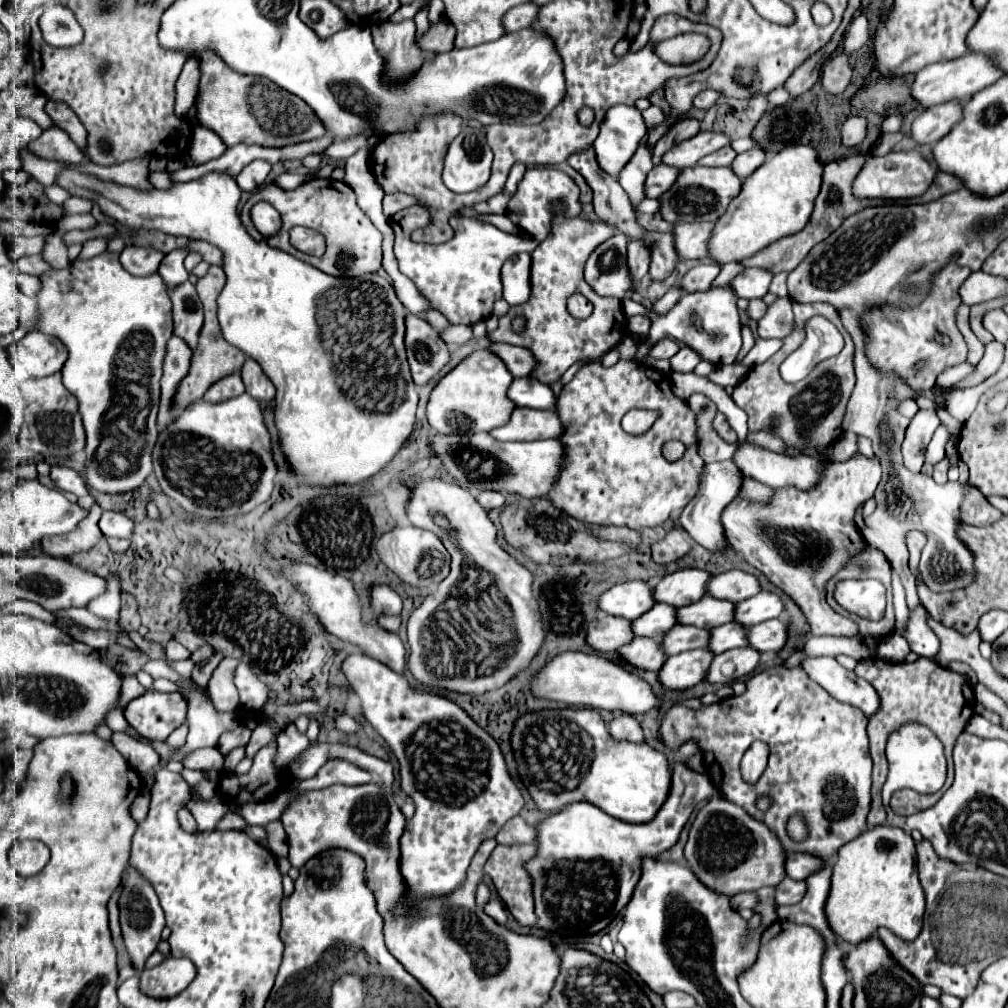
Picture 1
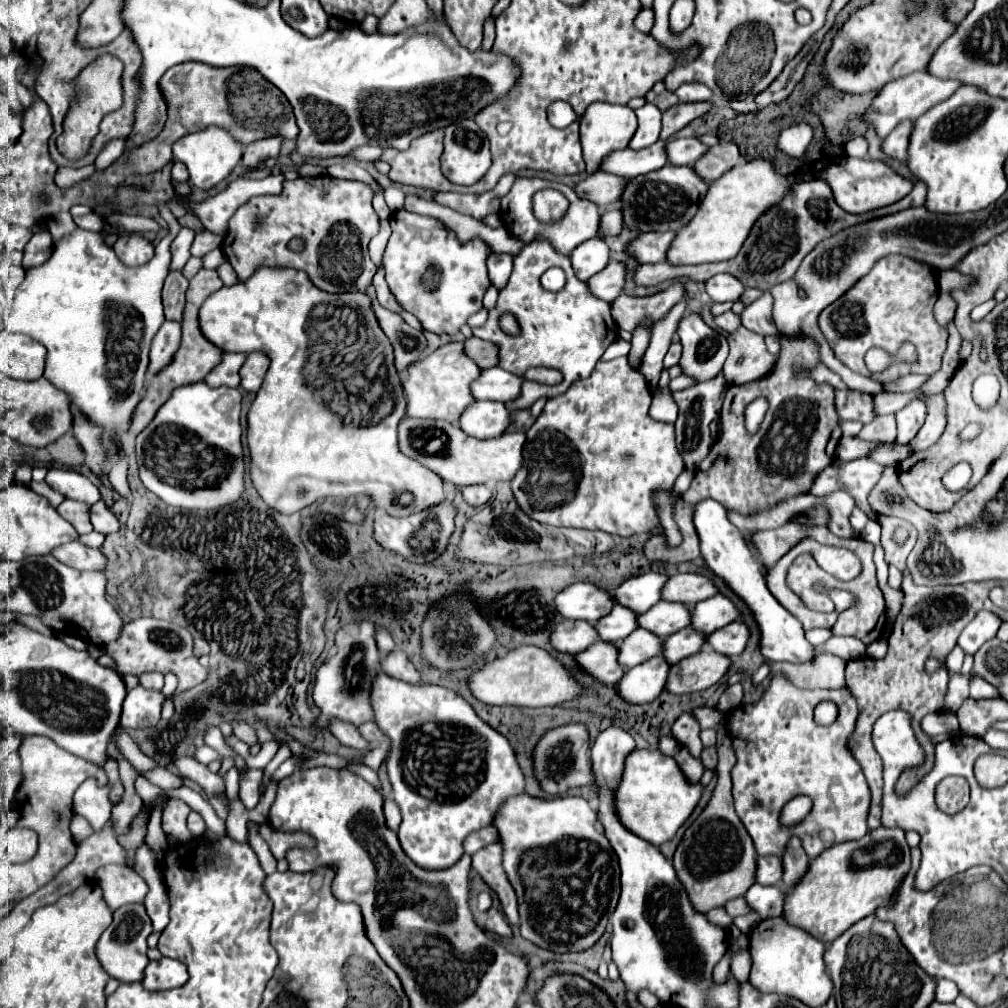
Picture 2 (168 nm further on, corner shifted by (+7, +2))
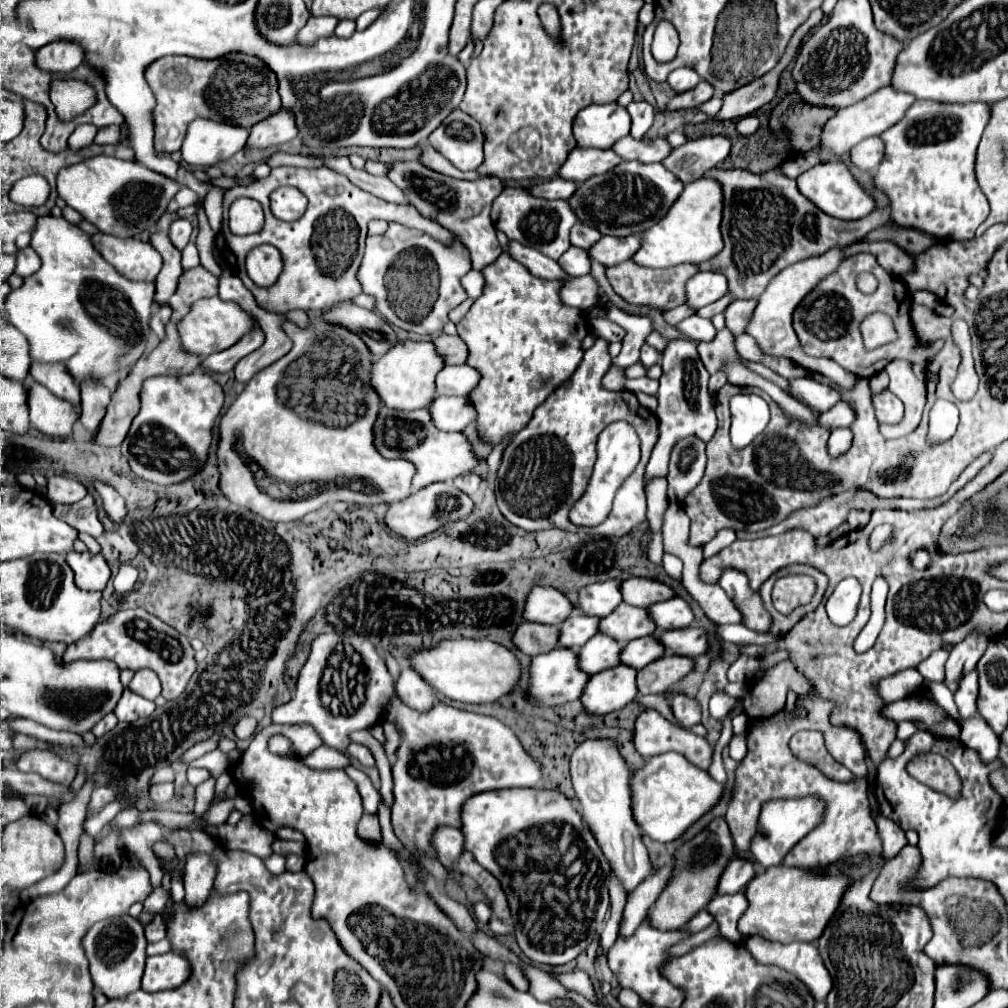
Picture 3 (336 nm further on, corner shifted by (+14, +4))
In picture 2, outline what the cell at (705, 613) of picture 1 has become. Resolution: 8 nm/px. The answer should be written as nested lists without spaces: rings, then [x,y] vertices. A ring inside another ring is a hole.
[[[660,601],[656,607],[640,615],[640,627],[648,629],[660,637],[672,635],[684,627],[692,625],[692,611],[684,603]]]

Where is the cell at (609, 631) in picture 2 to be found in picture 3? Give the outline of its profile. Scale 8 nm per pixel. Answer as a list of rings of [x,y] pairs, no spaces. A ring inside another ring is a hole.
[[[571,613],[561,625],[559,625],[559,647],[565,649],[579,649],[589,637],[597,635],[597,621],[599,617],[581,617],[581,613]]]

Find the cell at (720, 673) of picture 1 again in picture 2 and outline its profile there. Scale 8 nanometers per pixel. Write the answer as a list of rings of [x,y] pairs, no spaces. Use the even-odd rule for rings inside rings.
[[[702,649],[700,653],[680,661],[678,665],[672,665],[666,691],[684,695],[708,689],[728,673],[730,665],[730,657],[714,649]]]

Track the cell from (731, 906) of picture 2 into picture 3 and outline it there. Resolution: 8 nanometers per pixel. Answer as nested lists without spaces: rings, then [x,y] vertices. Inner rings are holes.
[[[701,911],[701,913],[697,913],[697,915],[687,923],[685,929],[687,929],[689,933],[699,933],[699,931],[703,931],[705,927],[709,927],[711,923],[713,923],[713,919],[709,917],[709,913],[703,913],[703,911]]]

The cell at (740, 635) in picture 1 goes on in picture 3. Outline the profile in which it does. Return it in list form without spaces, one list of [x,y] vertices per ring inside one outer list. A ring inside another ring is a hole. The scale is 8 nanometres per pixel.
[[[639,637],[623,647],[619,659],[631,669],[643,669],[645,665],[649,665],[649,661],[655,661],[655,657],[659,655],[663,655],[661,645],[657,645],[653,637]]]

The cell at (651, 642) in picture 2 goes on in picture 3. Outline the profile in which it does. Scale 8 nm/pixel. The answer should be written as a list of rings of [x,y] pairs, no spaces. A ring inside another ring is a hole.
[[[593,635],[579,651],[577,651],[577,665],[587,675],[595,675],[601,669],[609,669],[617,665],[617,641],[609,641],[609,637]]]

